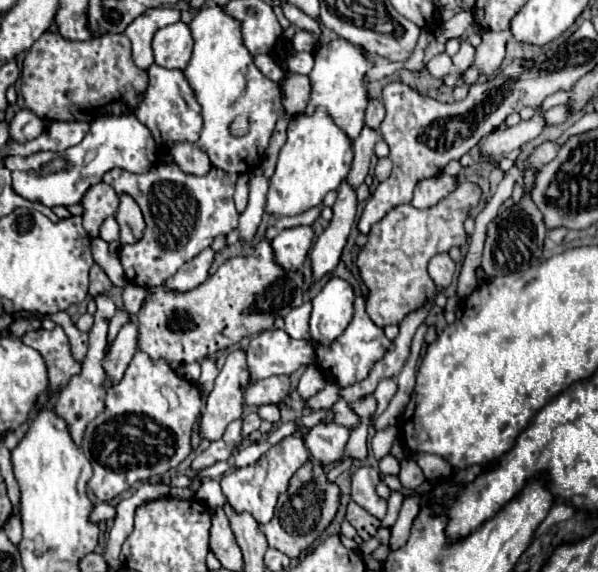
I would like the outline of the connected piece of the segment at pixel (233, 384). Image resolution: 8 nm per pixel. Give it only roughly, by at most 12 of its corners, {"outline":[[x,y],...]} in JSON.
{"outline":[[244,350],[228,354],[200,420],[200,438],[220,440],[242,418]]}

